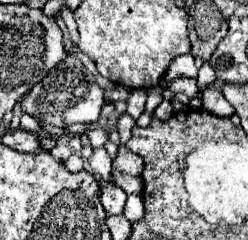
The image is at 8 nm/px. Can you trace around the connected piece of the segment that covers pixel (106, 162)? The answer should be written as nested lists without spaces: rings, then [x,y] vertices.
[[[104,147],[94,149],[94,155],[88,159],[88,163],[90,163],[92,171],[96,173],[96,177],[100,179],[100,183],[114,183],[114,177],[112,177],[112,159],[106,153]]]

